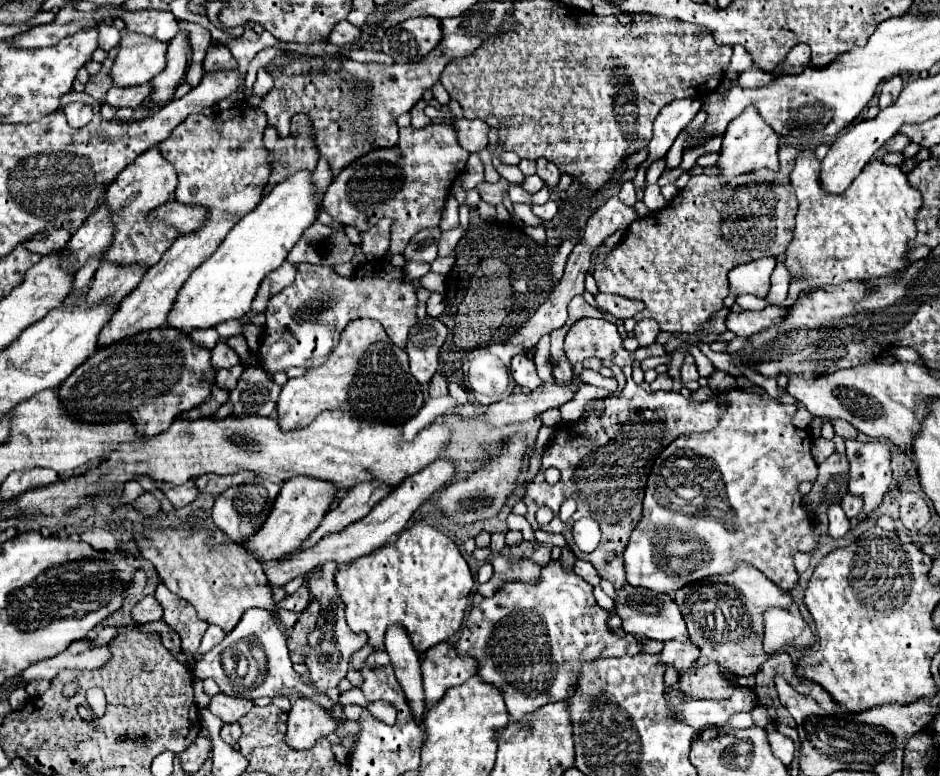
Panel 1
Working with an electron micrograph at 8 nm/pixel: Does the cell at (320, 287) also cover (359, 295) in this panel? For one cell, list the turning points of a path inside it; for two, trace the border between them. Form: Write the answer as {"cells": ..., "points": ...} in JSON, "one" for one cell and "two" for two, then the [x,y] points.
{"cells":"one","points":[[341,298]]}

